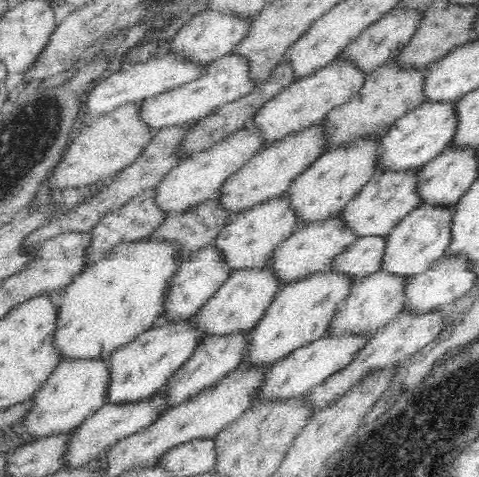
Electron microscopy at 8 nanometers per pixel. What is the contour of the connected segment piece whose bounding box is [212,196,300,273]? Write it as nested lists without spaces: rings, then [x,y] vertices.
[[[280,196],[233,216],[215,236],[212,246],[230,273],[234,270],[265,268],[274,247],[288,238],[299,226],[292,209],[287,205],[287,199]]]

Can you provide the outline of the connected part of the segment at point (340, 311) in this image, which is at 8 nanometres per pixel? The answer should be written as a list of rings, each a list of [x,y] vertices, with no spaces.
[[[373,272],[361,279],[355,279],[349,286],[346,296],[331,314],[331,319],[323,332],[323,338],[348,336],[371,336],[378,329],[386,326],[400,312],[403,303],[403,286],[406,278],[385,273]]]

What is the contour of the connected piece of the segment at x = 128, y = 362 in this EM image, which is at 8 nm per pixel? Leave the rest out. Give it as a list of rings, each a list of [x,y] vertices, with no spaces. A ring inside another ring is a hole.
[[[161,321],[140,333],[132,342],[119,346],[104,359],[108,371],[105,404],[124,405],[140,402],[158,393],[172,373],[186,362],[202,341],[191,321]]]

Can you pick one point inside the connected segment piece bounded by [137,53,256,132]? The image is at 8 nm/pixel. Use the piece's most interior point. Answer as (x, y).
(226, 80)

